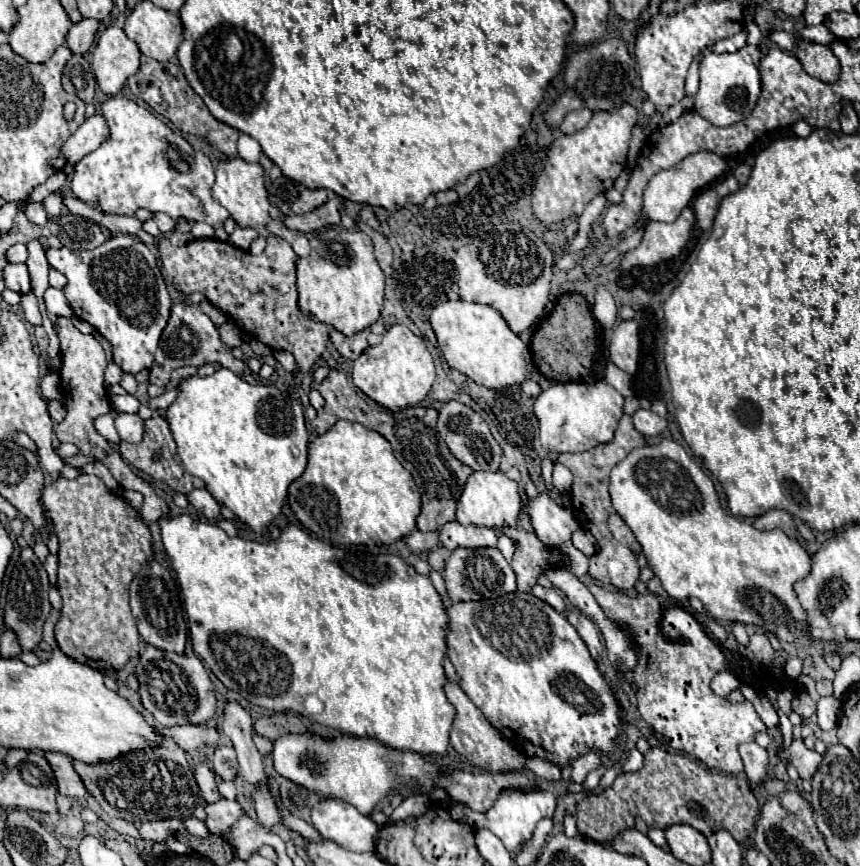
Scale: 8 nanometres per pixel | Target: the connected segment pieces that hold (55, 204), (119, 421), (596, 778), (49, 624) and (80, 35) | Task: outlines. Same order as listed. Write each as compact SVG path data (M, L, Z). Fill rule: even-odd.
M50 193L44 199L44 205L46 205L46 211L48 211L50 217L58 217L60 209L62 209L62 195L60 193Z
M120 413L116 417L116 429L118 429L118 435L122 441L140 443L142 435L144 435L144 421L138 415Z
M601 764L596 771L589 773L586 781L583 784L585 792L590 790L590 788L596 788L597 786L599 786L600 779L607 770L607 767L604 764Z
M52 609L52 613L50 613L50 617L48 617L48 621L44 623L44 641L54 649L56 647L56 639L54 639L54 623L56 623L56 619L58 619L58 611L54 611Z
M82 19L80 23L72 25L72 29L66 35L66 45L74 55L86 55L94 43L96 31L98 31L96 19Z

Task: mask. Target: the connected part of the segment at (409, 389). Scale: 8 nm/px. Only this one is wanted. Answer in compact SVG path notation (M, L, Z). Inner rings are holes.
M392 325L382 341L374 347L368 347L352 367L352 381L354 385L364 391L370 399L378 405L398 411L410 405L418 405L430 391L436 379L436 369L432 355L426 347L426 341L414 335L406 325Z

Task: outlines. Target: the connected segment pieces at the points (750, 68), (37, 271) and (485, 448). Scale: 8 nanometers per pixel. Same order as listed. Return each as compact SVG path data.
M747 45L736 53L704 55L700 61L700 89L696 93L694 111L716 127L728 127L750 117L760 99L760 59L760 49L753 45Z
M30 241L26 247L28 247L26 265L28 265L30 275L32 275L32 293L38 299L40 311L44 311L44 293L50 287L48 285L48 269L50 267L48 267L48 261L46 261L46 255L44 255L40 241Z
M448 401L442 405L438 413L438 423L436 423L438 435L446 441L450 453L462 461L464 465L472 467L474 471L498 471L498 463L502 457L500 445L494 441L488 423L470 407L462 405L460 401Z

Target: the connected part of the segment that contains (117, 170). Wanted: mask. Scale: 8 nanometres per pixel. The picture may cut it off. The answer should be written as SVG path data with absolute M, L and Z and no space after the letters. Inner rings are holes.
M110 97L102 105L102 115L108 121L110 137L92 153L88 153L80 163L74 165L72 177L72 191L78 199L90 201L100 205L104 213L112 215L134 215L138 207L144 207L152 213L162 211L172 219L188 219L188 221L204 221L212 227L222 227L230 213L212 199L212 185L214 185L214 165L202 153L196 151L182 135L174 133L164 121L154 117L146 107L134 103L126 97Z

